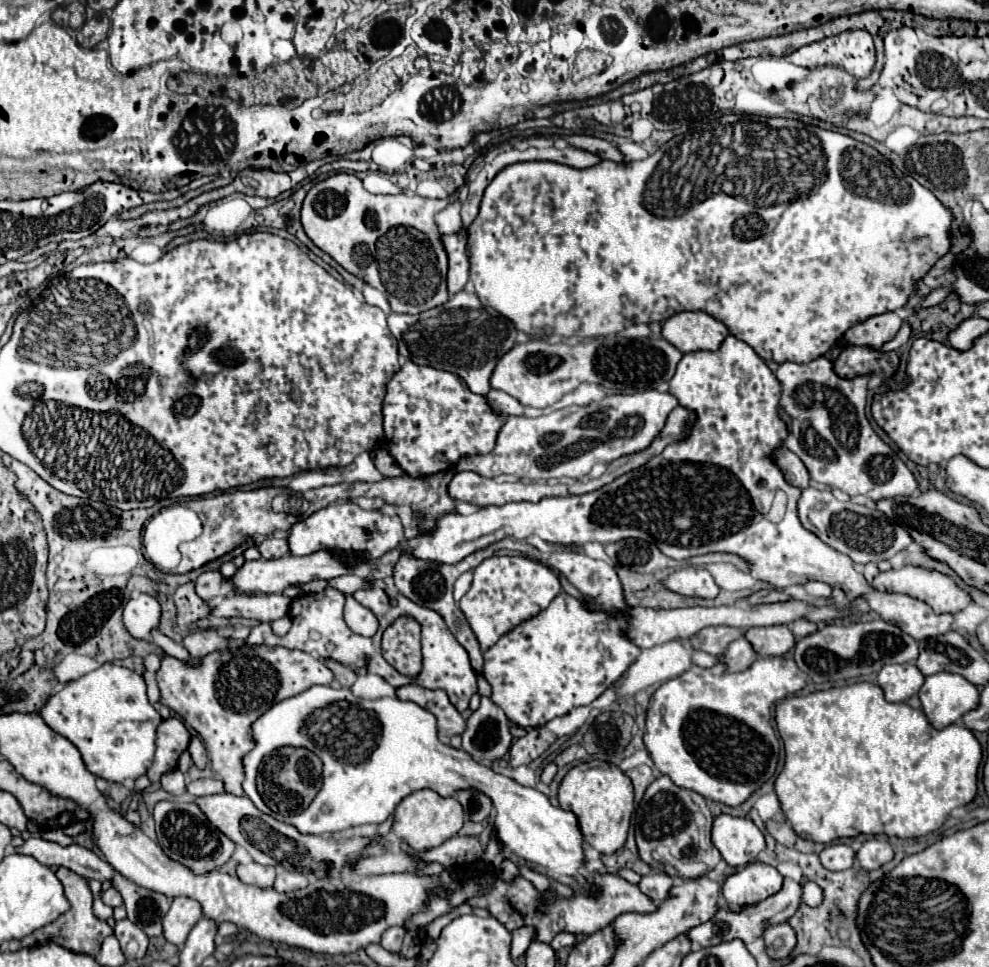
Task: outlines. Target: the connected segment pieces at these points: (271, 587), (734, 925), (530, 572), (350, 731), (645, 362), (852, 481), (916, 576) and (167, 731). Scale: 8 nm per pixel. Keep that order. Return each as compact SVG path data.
M317 551L315 555L307 557L295 557L295 555L283 555L279 559L257 559L257 561L245 561L233 577L227 577L235 589L235 593L245 593L245 595L257 595L257 593L281 593L283 589L291 585L303 585L313 579L333 579L345 573L351 573L341 559L331 555L329 551Z
M785 879L781 891L777 891L775 895L771 895L771 897L759 901L757 905L745 905L745 907L737 913L737 911L731 911L731 909L725 905L725 899L720 891L718 897L719 909L717 909L717 913L715 913L709 921L705 921L705 923L701 923L701 925L697 925L697 927L691 927L685 935L687 935L693 943L697 943L699 947L713 947L713 945L719 945L719 943L723 943L723 941L733 941L733 939L737 939L737 937L739 937L743 943L751 943L753 939L761 937L767 927L785 923L785 921L797 911L799 903L801 903L801 895L803 895L801 885L799 885L797 881L793 881L793 879Z
M489 557L473 569L471 589L461 597L459 607L479 639L481 651L487 651L501 635L543 611L559 589L557 575L537 561L527 557Z
M313 685L263 713L253 723L253 739L257 743L255 749L243 757L243 789L255 807L267 815L271 809L263 803L259 793L253 791L259 761L267 753L277 747L293 745L315 751L323 761L323 787L311 805L293 817L275 815L277 819L295 825L299 833L323 835L345 831L355 825L383 823L403 797L419 789L433 789L439 795L449 797L459 789L473 787L489 795L497 809L493 839L483 855L487 867L497 867L503 859L509 859L519 867L529 867L575 891L589 895L597 893L597 885L579 873L585 855L583 833L575 813L553 807L549 797L541 791L523 787L473 761L465 751L443 745L437 739L435 715L411 701L401 701L397 697L367 701L355 699L349 689Z
M607 335L581 341L573 347L533 339L529 343L517 343L499 359L491 377L491 387L509 393L519 399L521 405L545 409L577 389L581 383L597 383L617 389L617 375L621 391L655 389L659 383L667 383L671 375L675 375L675 367L681 357L683 353L665 339L625 339L621 335Z
M827 357L799 365L785 361L775 371L783 385L779 411L789 427L785 447L807 467L811 479L841 489L847 495L867 495L873 501L889 497L909 497L917 491L917 481L897 453L883 443L865 417L865 397L869 375L843 379L835 373Z
M901 567L897 571L885 571L885 573L879 573L873 583L871 583L873 589L877 591L887 591L887 593L905 593L909 597L915 597L919 601L925 601L929 607L933 607L935 613L957 613L961 609L965 609L969 603L971 603L971 597L961 591L951 577L947 575L941 575L937 571L927 571L927 569L919 569L919 567Z
M181 719L161 721L161 725L157 727L155 761L147 771L147 777L151 779L151 783L157 783L163 773L175 769L175 763L179 761L179 755L187 749L189 739L191 735Z

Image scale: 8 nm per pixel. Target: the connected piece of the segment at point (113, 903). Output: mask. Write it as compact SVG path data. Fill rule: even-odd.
M113 887L107 889L107 891L101 895L101 899L103 899L103 903L109 905L109 907L121 907L121 905L123 905L123 899L121 899L119 891L115 891Z

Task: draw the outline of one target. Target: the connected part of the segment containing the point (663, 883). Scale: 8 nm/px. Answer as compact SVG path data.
M651 873L645 875L639 883L639 889L649 895L651 899L655 899L655 903L663 903L669 897L669 891L673 887L673 877L667 873Z

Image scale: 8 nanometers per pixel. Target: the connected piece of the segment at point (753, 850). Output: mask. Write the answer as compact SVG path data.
M715 817L711 827L711 841L719 849L723 861L731 867L747 865L765 849L763 833L747 817Z

